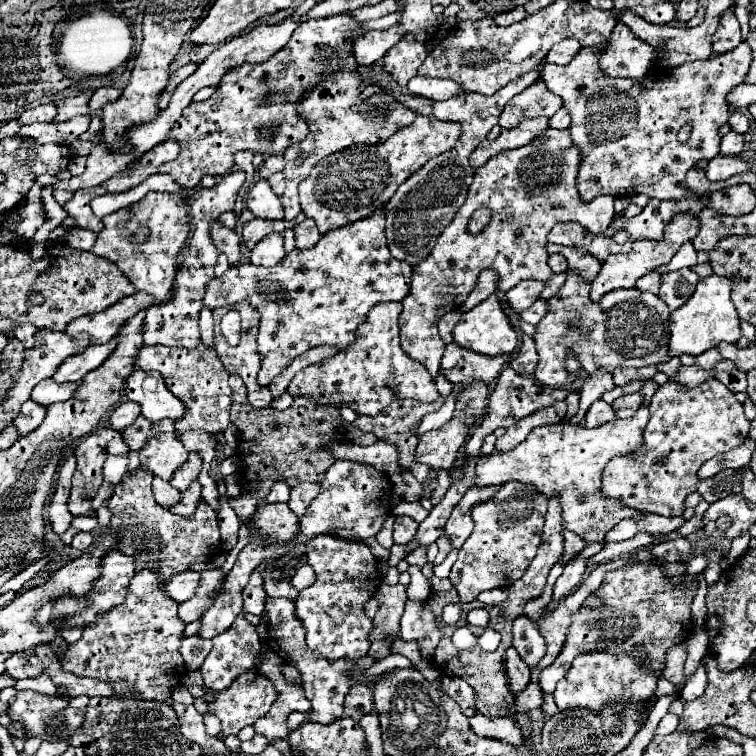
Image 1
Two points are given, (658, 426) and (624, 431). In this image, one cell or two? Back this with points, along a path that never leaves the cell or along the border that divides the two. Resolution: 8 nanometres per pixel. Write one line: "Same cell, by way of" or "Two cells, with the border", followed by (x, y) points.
Two cells, with the border (601, 481), (605, 466), (613, 458), (636, 452), (637, 448), (641, 447), (643, 432), (650, 418), (649, 404), (659, 386)

